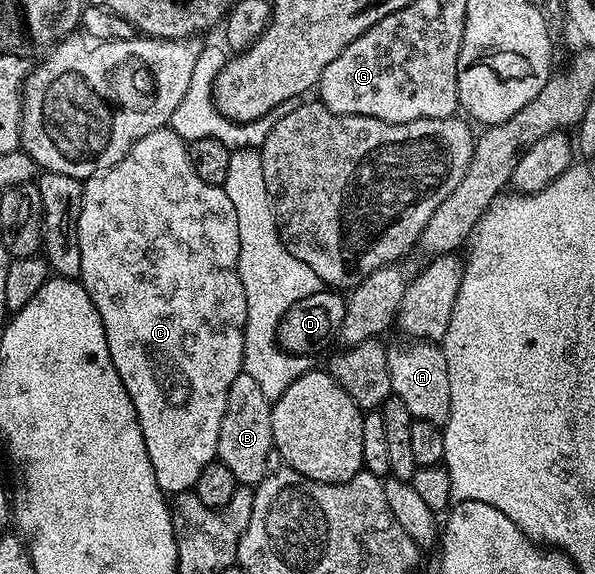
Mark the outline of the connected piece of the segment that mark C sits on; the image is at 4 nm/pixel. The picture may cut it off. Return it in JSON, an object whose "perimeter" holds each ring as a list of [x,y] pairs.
{"perimeter":[[[169,126],[155,130],[139,138],[127,150],[127,154],[115,166],[84,181],[83,202],[79,210],[77,233],[79,234],[80,281],[87,290],[95,310],[103,318],[103,330],[107,334],[107,346],[111,350],[111,362],[135,406],[139,418],[139,430],[143,430],[143,442],[147,442],[147,458],[151,458],[151,470],[155,470],[155,482],[166,494],[188,492],[196,489],[199,474],[208,464],[217,460],[219,430],[223,426],[223,414],[227,408],[227,394],[231,382],[242,372],[244,354],[244,328],[247,322],[247,294],[237,273],[239,258],[239,223],[230,198],[220,184],[208,184],[191,170],[186,141]]]}

